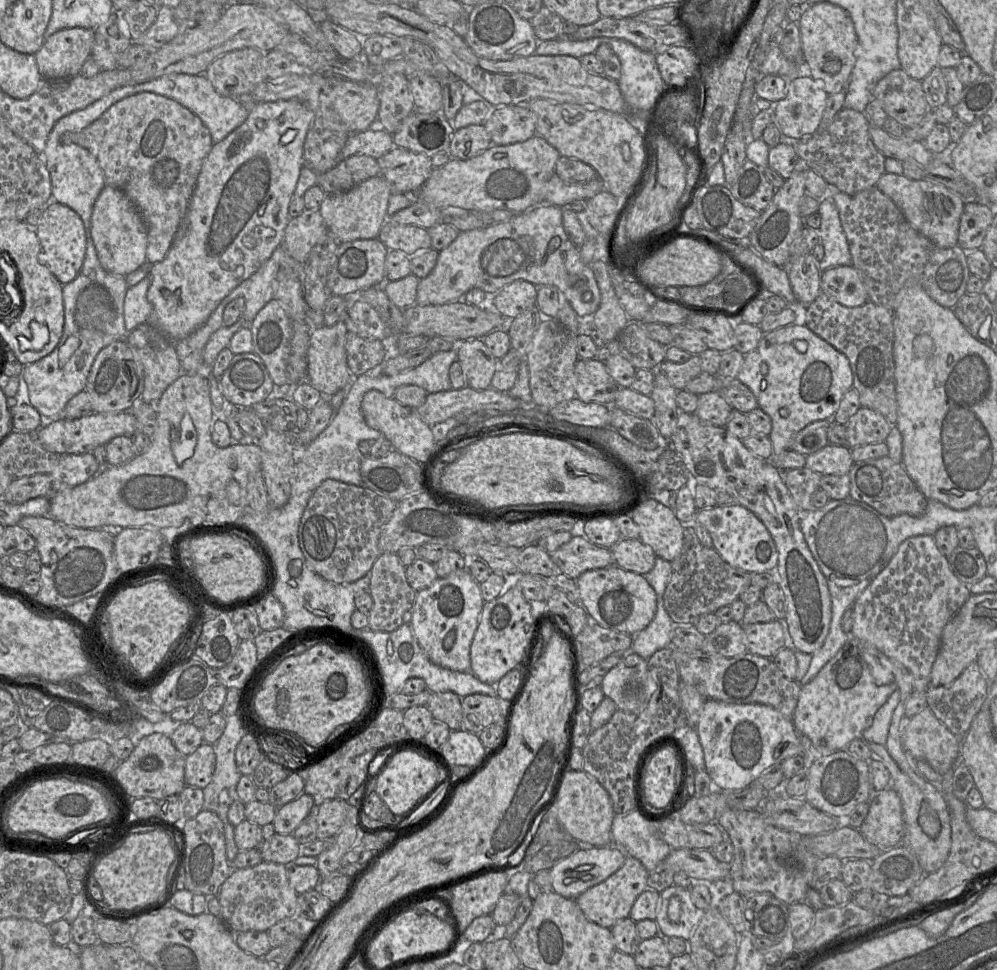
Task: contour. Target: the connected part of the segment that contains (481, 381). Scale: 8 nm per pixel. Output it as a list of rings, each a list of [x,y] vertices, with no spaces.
[[[482,338],[468,339],[458,343],[457,360],[463,368],[466,386],[475,390],[491,387],[499,359],[492,355]]]

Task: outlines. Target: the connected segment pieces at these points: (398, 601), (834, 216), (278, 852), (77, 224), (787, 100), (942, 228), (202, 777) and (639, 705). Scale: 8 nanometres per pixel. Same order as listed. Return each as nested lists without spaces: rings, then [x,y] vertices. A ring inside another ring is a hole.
[[[381,553],[370,570],[370,595],[373,606],[368,613],[368,628],[374,631],[394,631],[403,622],[405,612],[412,611],[417,591],[406,579],[406,566],[404,566],[397,553]]]
[[[832,195],[820,199],[818,213],[821,224],[817,232],[824,247],[824,258],[819,263],[820,271],[835,266],[852,265],[849,244]]]
[[[275,833],[269,840],[263,840],[259,851],[265,862],[290,865],[301,855],[301,848],[293,835]]]
[[[52,200],[44,207],[35,231],[40,243],[41,261],[62,285],[75,279],[83,265],[87,241],[80,216],[68,206]]]
[[[806,73],[787,80],[787,95],[777,102],[773,121],[784,139],[799,141],[818,131],[828,94]]]
[[[885,172],[880,177],[876,186],[883,194],[888,196],[896,204],[909,224],[920,234],[942,248],[951,248],[958,245],[959,224],[965,202],[975,200],[964,200],[961,196],[936,181],[927,178],[912,180],[903,174],[897,175]]]
[[[203,742],[194,752],[185,756],[186,786],[204,788],[215,768],[215,753],[212,744]]]
[[[630,650],[602,679],[600,688],[623,711],[640,712],[648,704],[648,661]]]

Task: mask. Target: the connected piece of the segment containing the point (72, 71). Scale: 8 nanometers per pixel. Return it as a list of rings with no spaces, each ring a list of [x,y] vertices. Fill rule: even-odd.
[[[74,27],[54,33],[35,54],[40,74],[45,81],[79,75],[83,63],[91,56],[93,43],[92,29]]]

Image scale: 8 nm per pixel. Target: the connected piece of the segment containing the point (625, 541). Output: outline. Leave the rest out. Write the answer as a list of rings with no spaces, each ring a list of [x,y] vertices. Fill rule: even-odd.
[[[622,538],[609,548],[614,564],[641,575],[647,574],[655,565],[657,555],[639,538]]]

